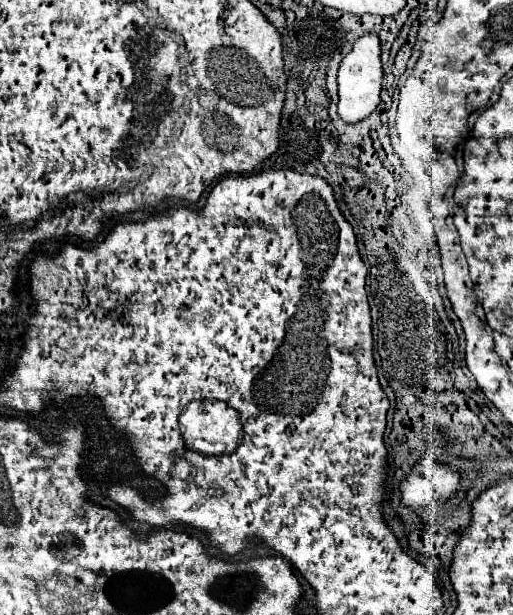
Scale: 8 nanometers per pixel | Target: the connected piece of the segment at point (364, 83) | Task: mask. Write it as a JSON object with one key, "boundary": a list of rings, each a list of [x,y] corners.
{"boundary":[[[374,32],[362,34],[354,44],[352,52],[346,54],[338,68],[338,114],[344,122],[356,124],[370,116],[370,112],[380,104],[382,90],[382,64],[380,64],[380,40]]]}

